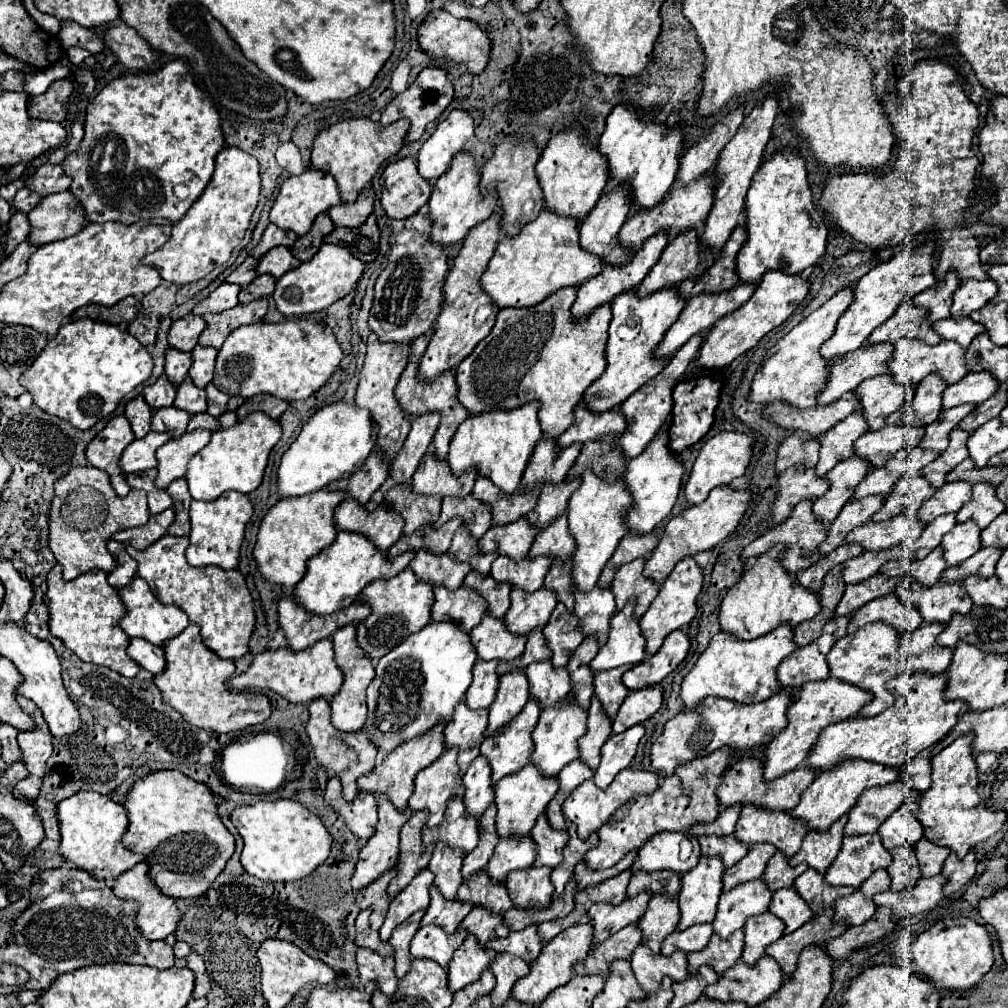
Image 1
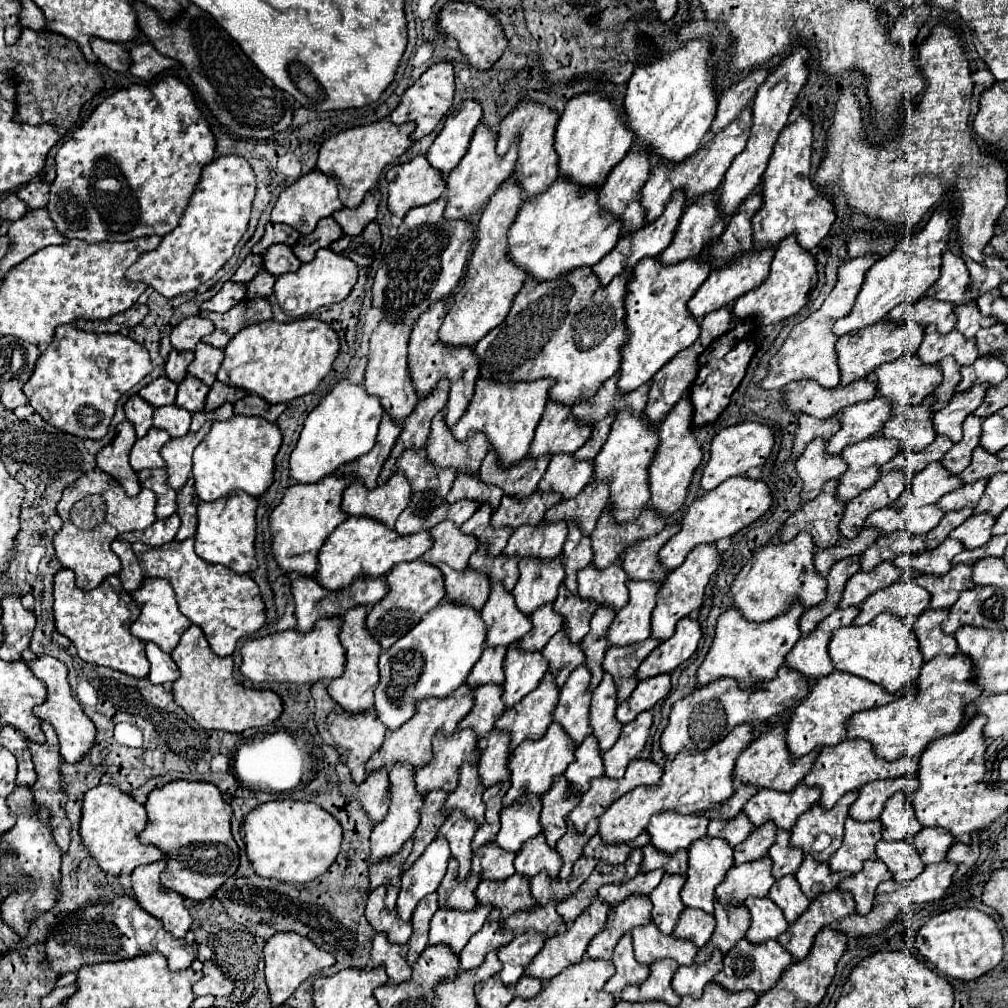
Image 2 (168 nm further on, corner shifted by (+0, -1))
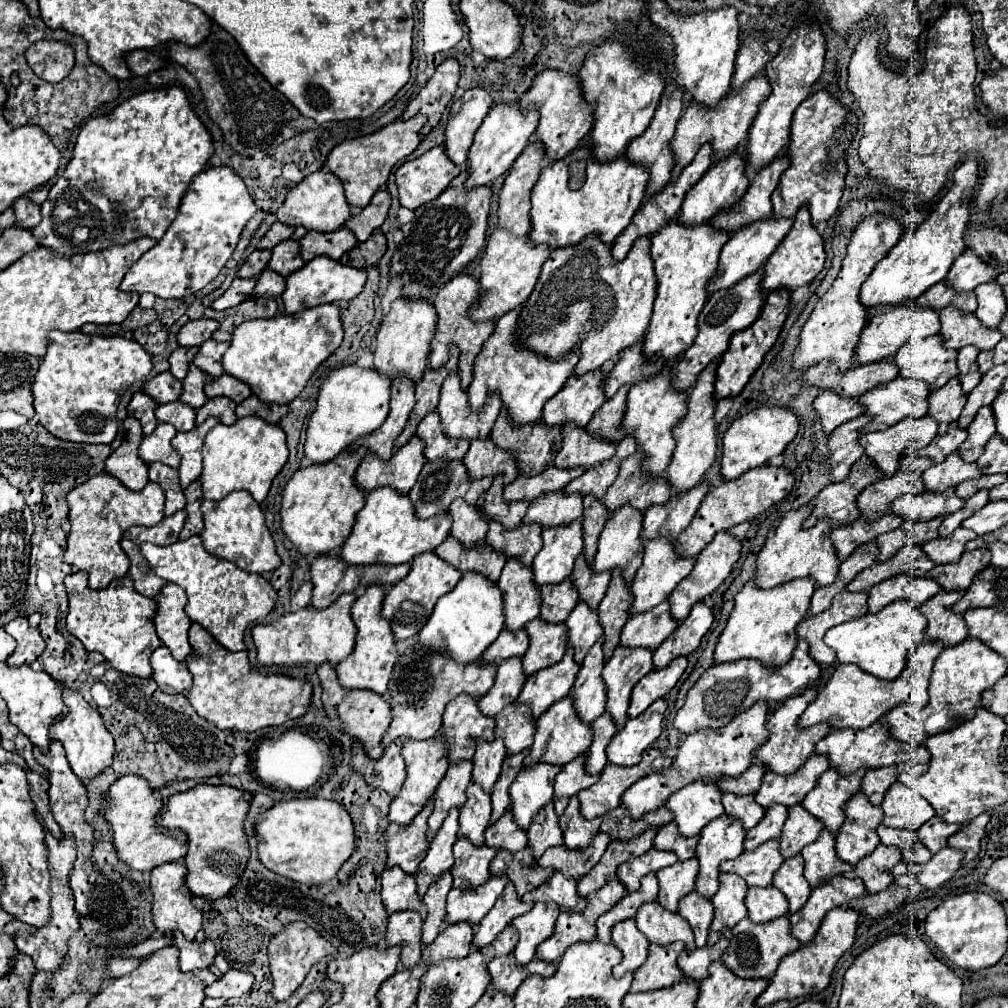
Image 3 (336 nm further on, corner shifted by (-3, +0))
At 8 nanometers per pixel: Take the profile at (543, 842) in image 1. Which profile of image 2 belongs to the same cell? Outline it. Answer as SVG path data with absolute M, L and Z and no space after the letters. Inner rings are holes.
M561 775L561 779L557 779L557 783L553 783L553 791L549 791L541 797L543 809L541 809L539 821L541 821L543 835L549 843L549 847L555 847L557 841L565 835L565 831L567 831L565 817L579 803L579 797L577 799L563 799L565 791L569 791L569 787L565 787L565 777Z

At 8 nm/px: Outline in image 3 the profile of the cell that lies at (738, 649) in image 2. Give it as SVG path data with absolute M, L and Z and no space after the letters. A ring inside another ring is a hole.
M798 578L798 580L790 580L786 584L780 584L776 588L770 590L762 590L758 588L754 582L748 582L738 594L736 594L736 604L734 610L728 618L726 628L722 630L718 644L716 644L716 662L732 662L732 660L740 660L740 658L756 658L766 666L782 666L784 662L788 662L792 658L792 650L796 648L796 624L800 620L804 620L808 616L808 608L810 608L810 598L814 594L814 586L816 580L814 578Z

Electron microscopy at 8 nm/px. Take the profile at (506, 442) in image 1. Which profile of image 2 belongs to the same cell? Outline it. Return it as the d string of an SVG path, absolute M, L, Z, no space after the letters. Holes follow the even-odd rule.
M477 379L469 411L459 419L459 423L451 429L451 433L461 443L469 439L469 433L485 433L491 449L497 453L499 465L503 469L509 469L527 459L535 427L539 425L547 405L547 393L549 393L547 379L545 381L541 379L537 383L517 383L517 387L505 387L501 383L485 383L485 379Z

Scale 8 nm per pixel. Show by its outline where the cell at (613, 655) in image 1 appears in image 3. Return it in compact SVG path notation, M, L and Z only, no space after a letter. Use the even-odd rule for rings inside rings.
M664 536L648 540L646 542L646 550L644 550L644 562L638 568L638 572L636 572L634 580L632 580L632 588L630 588L632 594L634 594L634 604L632 604L630 614L638 614L638 612L652 610L662 600L666 600L672 594L672 590L678 586L678 582L692 572L694 562L696 562L694 558L680 558L674 552L672 542L668 538L664 538Z

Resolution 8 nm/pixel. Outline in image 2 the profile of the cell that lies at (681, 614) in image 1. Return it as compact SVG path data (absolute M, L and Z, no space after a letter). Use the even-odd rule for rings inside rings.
M699 545L697 549L693 549L687 555L687 559L683 561L681 567L673 569L667 575L665 583L657 591L657 605L655 605L653 617L651 617L651 637L653 639L657 639L657 641L669 639L673 635L673 631L675 631L677 621L701 607L703 591L705 591L711 575L717 571L717 567L719 567L719 553L715 551L715 547L713 545Z

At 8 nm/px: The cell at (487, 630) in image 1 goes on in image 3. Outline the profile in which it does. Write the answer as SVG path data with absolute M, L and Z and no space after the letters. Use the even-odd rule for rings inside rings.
M512 558L502 568L498 588L504 596L504 616L508 630L520 630L540 614L540 592L532 584L532 568Z

